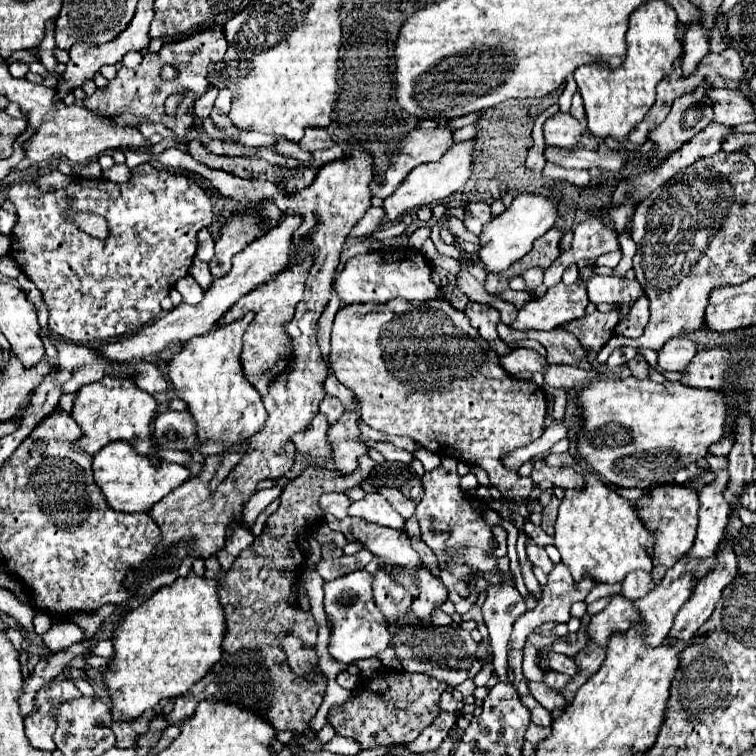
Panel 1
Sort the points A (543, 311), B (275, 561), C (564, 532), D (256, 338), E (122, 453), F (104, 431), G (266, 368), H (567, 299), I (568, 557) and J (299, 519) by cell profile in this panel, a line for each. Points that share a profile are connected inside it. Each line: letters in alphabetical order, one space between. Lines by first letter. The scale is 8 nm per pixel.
A H
B J
C I
D G
E
F

